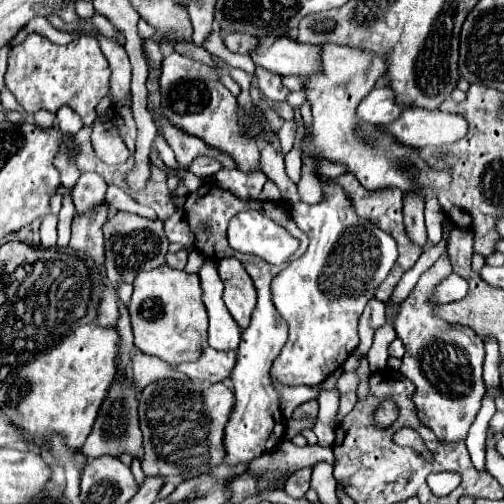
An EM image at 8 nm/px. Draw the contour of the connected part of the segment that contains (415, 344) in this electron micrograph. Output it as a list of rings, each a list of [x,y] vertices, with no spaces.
[[[445,251],[419,278],[409,298],[401,302],[401,308],[397,308],[397,320],[393,322],[397,336],[405,344],[405,356],[401,358],[399,370],[415,384],[413,404],[417,416],[421,424],[435,432],[437,440],[447,444],[465,440],[469,426],[473,424],[481,408],[481,400],[485,396],[485,384],[481,378],[485,358],[483,342],[477,336],[473,336],[469,328],[451,326],[443,320],[437,320],[433,316],[433,308],[437,304],[429,302],[433,288],[452,270],[448,253]]]

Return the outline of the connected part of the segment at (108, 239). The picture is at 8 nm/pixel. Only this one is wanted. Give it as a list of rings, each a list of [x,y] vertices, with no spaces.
[[[117,212],[113,218],[105,222],[103,234],[105,234],[105,256],[107,256],[105,268],[107,268],[107,278],[111,280],[113,286],[117,286],[119,280],[133,282],[141,270],[153,270],[165,264],[169,242],[163,232],[163,220],[159,218],[153,220],[131,212]]]

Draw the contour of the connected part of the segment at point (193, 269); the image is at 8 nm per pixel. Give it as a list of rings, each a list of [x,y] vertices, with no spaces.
[[[193,250],[188,254],[188,261],[184,268],[187,273],[198,274],[201,266],[204,263],[204,257],[197,250]]]

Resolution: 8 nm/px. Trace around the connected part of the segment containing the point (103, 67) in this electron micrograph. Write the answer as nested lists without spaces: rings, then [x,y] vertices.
[[[29,34],[25,38],[25,42],[13,46],[9,50],[9,64],[7,64],[7,72],[5,72],[5,86],[11,90],[11,94],[17,98],[17,102],[27,110],[27,112],[39,112],[39,110],[47,110],[47,112],[57,112],[61,106],[69,106],[73,108],[85,122],[85,126],[91,126],[97,118],[95,114],[95,106],[99,104],[101,98],[109,96],[109,64],[99,48],[99,42],[95,38],[77,38],[65,46],[53,44],[51,40],[47,40],[41,34]]]

